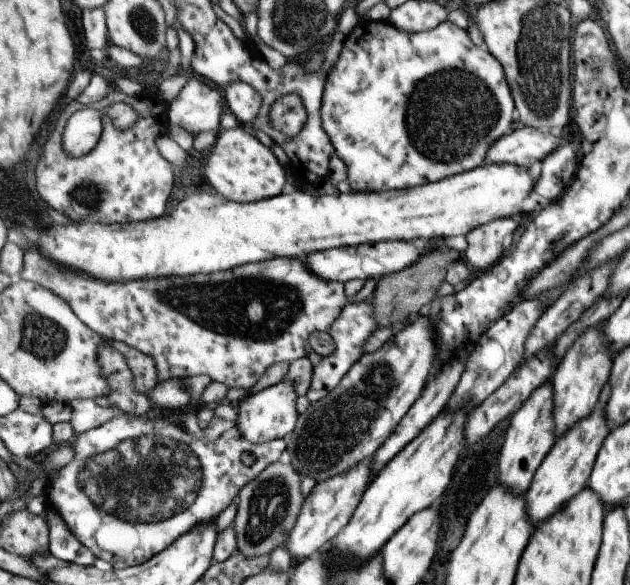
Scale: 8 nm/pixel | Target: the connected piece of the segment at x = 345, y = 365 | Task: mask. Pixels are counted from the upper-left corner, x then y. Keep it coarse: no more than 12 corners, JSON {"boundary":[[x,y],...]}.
{"boundary":[[373,298],[343,309],[335,352],[314,366],[311,402],[338,388],[379,328]]}

